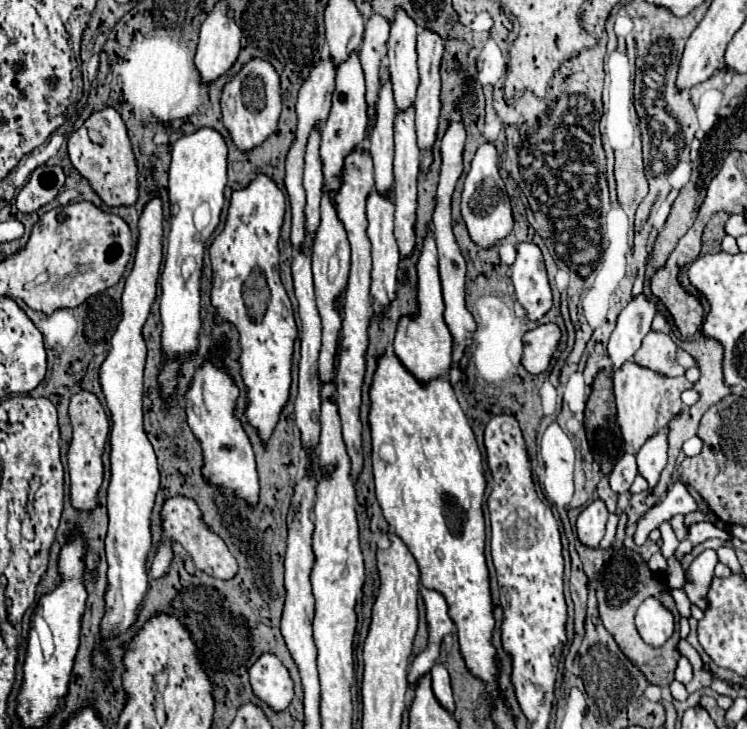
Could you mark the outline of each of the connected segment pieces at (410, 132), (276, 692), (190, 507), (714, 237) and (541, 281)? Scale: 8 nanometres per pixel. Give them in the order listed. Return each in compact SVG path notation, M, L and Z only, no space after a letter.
M415 107L397 111L395 117L395 237L401 255L409 255L415 247L415 207L417 207L417 175L419 175L419 145L415 139Z
M263 653L249 669L255 695L275 711L285 709L293 699L293 681L283 661L273 653Z
M175 495L175 497L163 501L163 505L161 505L161 533L163 533L163 537L157 543L157 551L155 551L153 565L151 565L153 577L163 577L165 571L169 569L175 543L181 545L195 561L195 567L199 567L207 575L213 575L217 579L233 579L237 575L235 557L229 553L223 539L219 539L219 535L215 535L215 531L211 531L211 527L203 521L203 513L199 511L199 507L193 499Z
M717 213L711 217L703 231L703 253L719 253L721 251L721 223L725 225L727 213Z
M535 243L517 245L517 259L511 265L511 281L517 301L527 311L527 319L539 321L551 309L553 299L543 255Z

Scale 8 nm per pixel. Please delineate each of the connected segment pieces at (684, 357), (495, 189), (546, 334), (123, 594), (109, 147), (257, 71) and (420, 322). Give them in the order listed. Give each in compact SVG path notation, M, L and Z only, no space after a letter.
M657 331L647 333L633 361L651 371L659 371L659 375L667 377L683 375L695 363L689 353L685 353L671 341L669 335Z
M483 143L471 161L471 169L465 177L465 189L461 197L461 215L463 215L463 221L467 225L471 239L481 247L491 247L493 243L507 237L513 229L509 197L505 191L505 183L499 175L497 149L491 143Z
M555 323L539 325L533 331L527 331L523 337L523 357L521 357L523 367L533 375L543 373L557 347L559 337L561 331Z
M155 197L143 209L139 219L139 243L133 261L133 269L125 281L123 289L123 319L111 339L111 351L101 365L99 381L111 411L111 483L107 489L107 511L109 511L109 531L105 537L107 551L107 593L105 593L105 617L101 621L103 631L125 631L133 625L141 599L145 597L149 575L145 571L145 559L151 551L151 531L149 517L159 489L159 471L157 459L151 449L151 443L143 431L143 367L145 367L145 341L141 337L141 327L149 315L149 309L155 301L157 279L163 259L163 213L161 201Z
M113 107L93 113L81 129L77 129L69 141L69 159L73 167L89 181L93 191L101 197L107 207L135 205L139 199L139 181L137 181L137 161L133 153L131 139L121 115Z
M255 57L247 61L241 67L241 71L231 81L227 81L227 85L223 87L223 95L221 95L223 123L229 129L233 143L239 149L249 151L261 145L277 129L277 119L281 115L279 85L281 81L279 81L279 73L275 71L275 67L271 67L269 61Z
M427 231L417 261L417 303L419 303L417 315L403 315L399 319L395 335L395 355L419 381L429 381L433 377L447 375L453 351L451 331L447 331L447 323L443 323L443 295L441 295L441 279L437 269L437 247L433 231Z

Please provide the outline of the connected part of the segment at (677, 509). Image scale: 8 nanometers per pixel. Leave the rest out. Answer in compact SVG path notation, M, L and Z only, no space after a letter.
M675 481L669 489L667 489L667 495L661 503L661 511L665 515L665 519L671 519L673 515L687 515L691 511L697 509L697 503L695 499L689 495L687 487L681 483L681 481Z

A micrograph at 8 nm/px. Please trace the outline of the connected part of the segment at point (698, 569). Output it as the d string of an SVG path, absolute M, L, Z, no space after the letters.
M705 549L699 557L693 559L693 563L687 569L687 581L683 585L683 589L689 595L689 601L699 605L701 609L705 609L705 593L709 589L711 577L713 577L713 569L717 565L717 553L715 549Z

